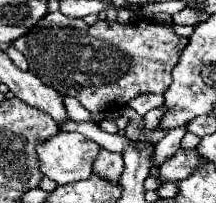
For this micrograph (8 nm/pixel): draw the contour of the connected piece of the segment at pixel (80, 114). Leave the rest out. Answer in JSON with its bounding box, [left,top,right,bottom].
[63,97,91,121]

